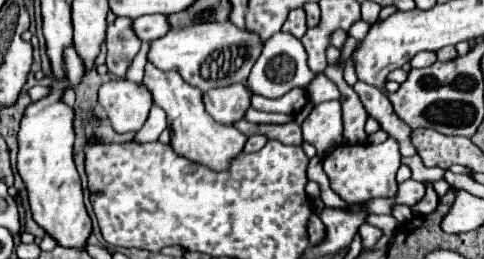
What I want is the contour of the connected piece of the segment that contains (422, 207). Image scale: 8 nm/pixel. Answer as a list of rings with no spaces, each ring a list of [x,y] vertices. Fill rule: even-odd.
[[[425,182],[425,188],[427,188],[427,192],[425,192],[423,200],[413,206],[413,210],[419,212],[419,214],[429,214],[429,212],[433,212],[433,210],[437,208],[437,202],[439,202],[439,196],[435,194],[433,184],[431,184],[431,182]]]

